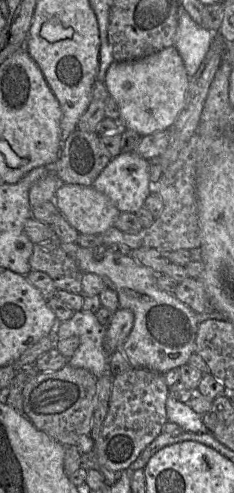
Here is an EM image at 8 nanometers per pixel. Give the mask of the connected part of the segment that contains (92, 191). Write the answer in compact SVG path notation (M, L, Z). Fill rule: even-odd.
M61 183L53 201L69 224L83 234L102 234L114 226L121 213L93 186Z

